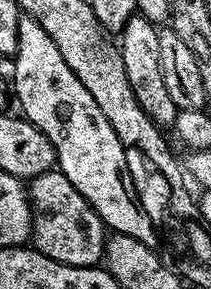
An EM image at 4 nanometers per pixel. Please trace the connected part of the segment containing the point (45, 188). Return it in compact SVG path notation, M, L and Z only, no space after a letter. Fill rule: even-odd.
M54 168L47 171L46 174L35 176L28 183L27 193L29 204L33 208L32 249L39 251L51 260L62 262L68 266L95 266L102 261L107 227L101 221L101 217L91 208L88 200L79 192L79 188L75 188L75 184L71 184L71 180L67 180L67 176L63 176L60 169Z

